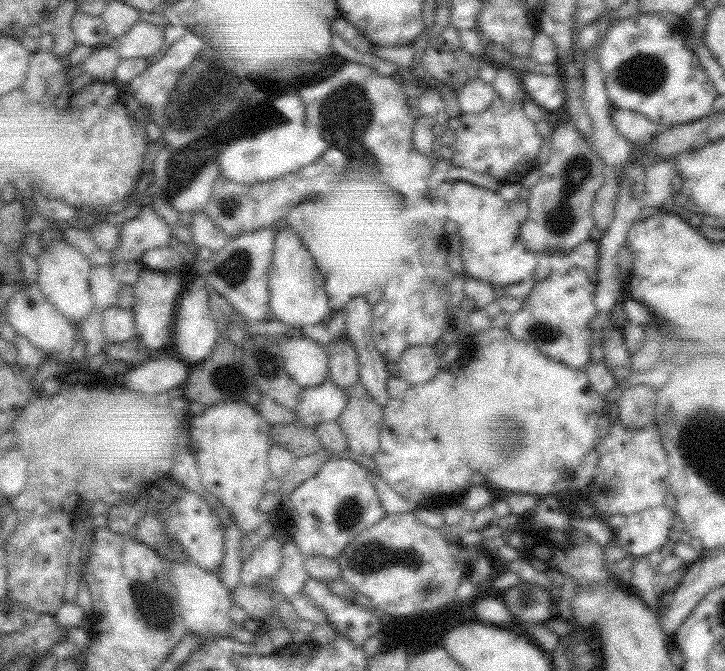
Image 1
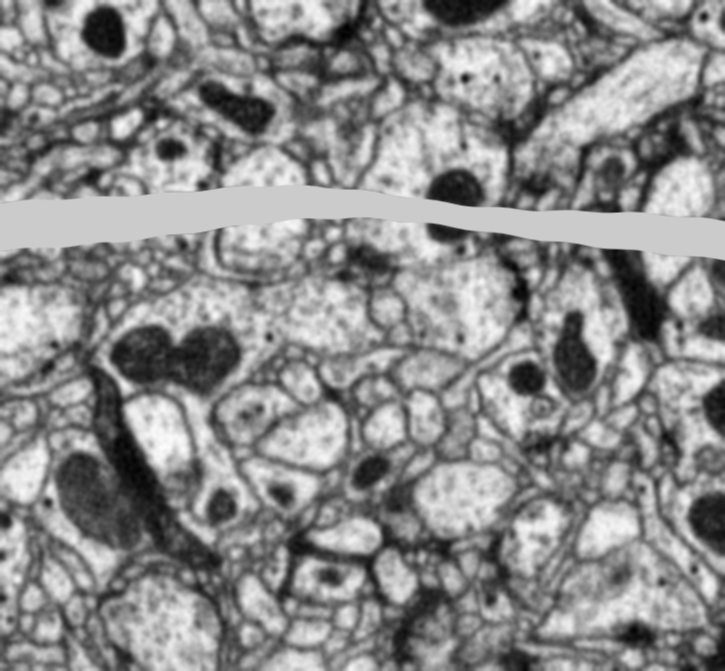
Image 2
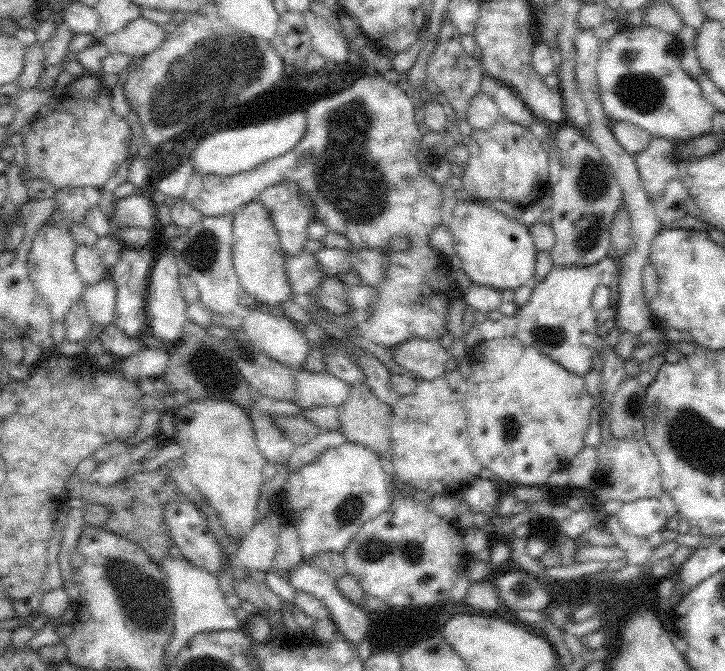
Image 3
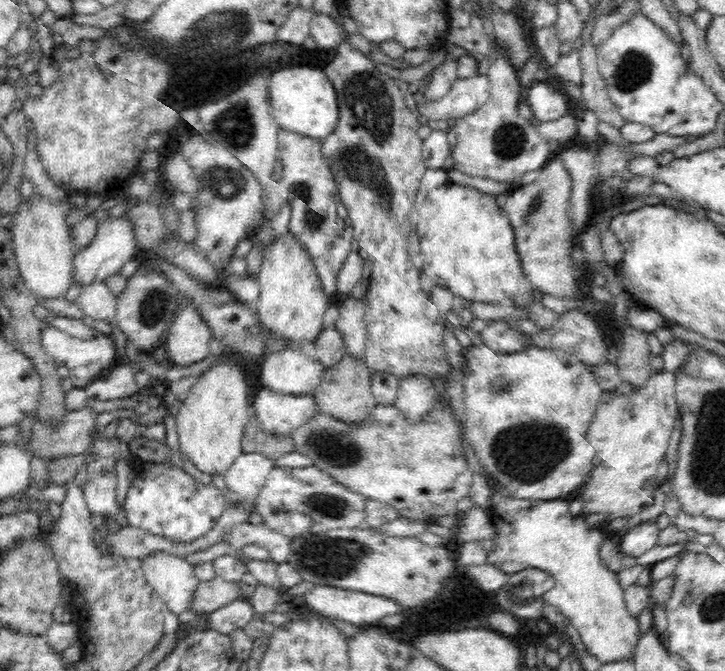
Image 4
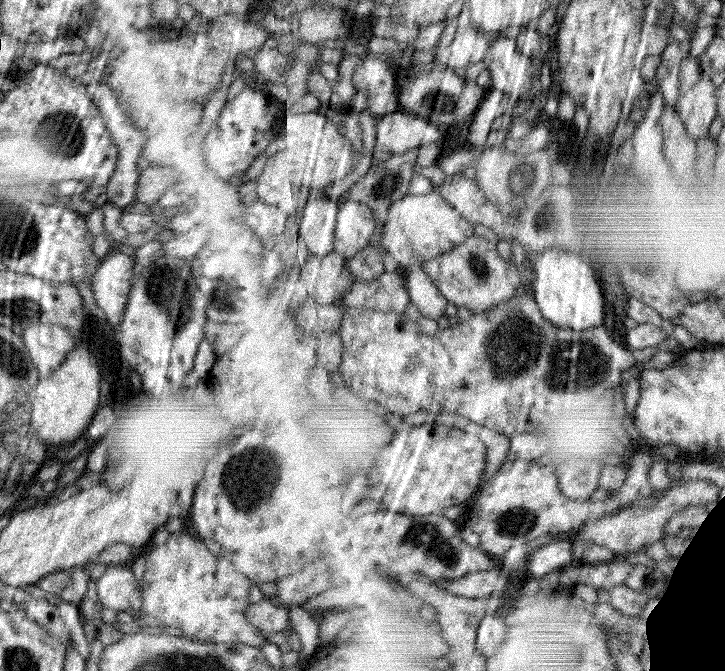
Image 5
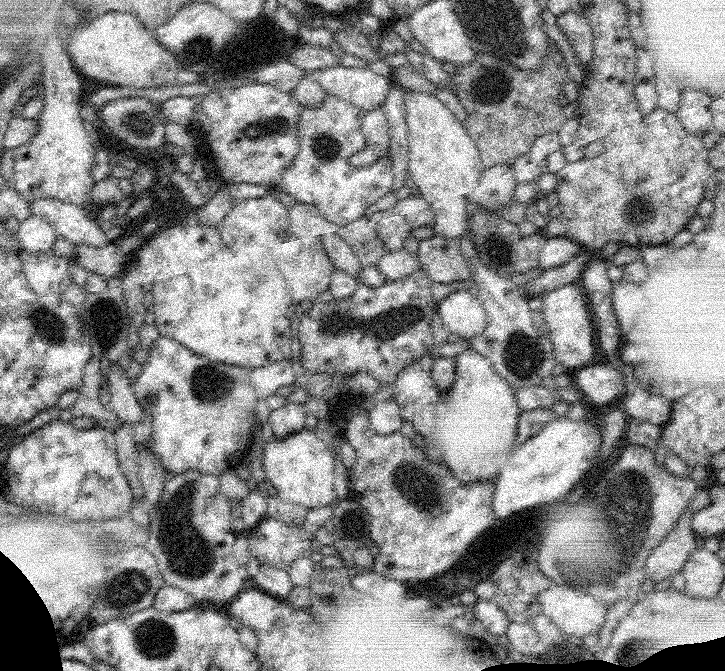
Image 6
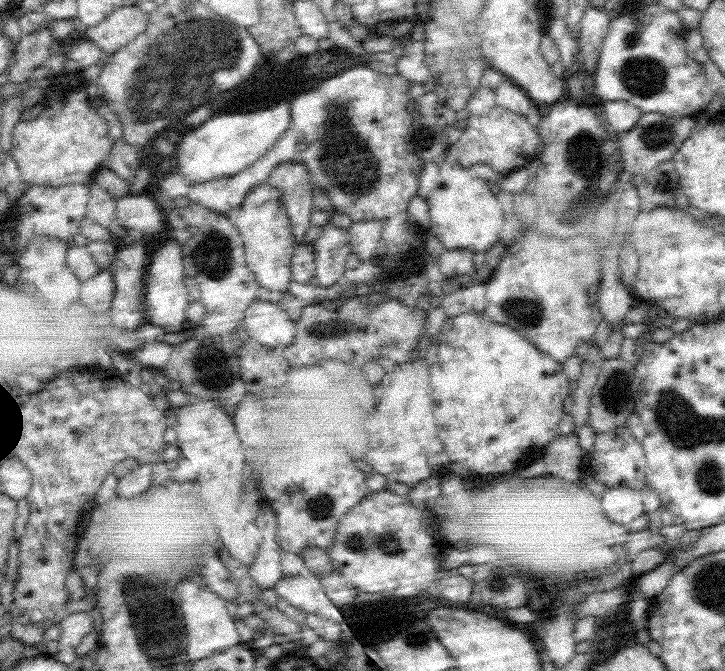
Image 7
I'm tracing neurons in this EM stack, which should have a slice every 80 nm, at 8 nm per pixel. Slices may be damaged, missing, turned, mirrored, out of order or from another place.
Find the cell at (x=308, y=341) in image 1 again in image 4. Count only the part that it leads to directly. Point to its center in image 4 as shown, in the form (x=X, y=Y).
(x=282, y=372)

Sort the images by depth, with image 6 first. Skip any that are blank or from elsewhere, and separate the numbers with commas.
6, 7, 3, 1, 2, 5, 4

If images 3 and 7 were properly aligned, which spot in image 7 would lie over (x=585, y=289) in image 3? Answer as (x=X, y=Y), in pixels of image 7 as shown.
(x=561, y=264)

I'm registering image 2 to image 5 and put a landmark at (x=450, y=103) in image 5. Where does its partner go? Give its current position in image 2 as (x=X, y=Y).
(x=317, y=577)

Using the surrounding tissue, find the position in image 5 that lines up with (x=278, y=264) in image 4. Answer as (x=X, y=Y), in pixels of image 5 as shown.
(x=440, y=211)

